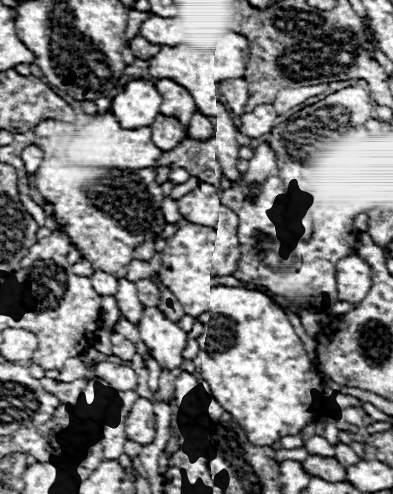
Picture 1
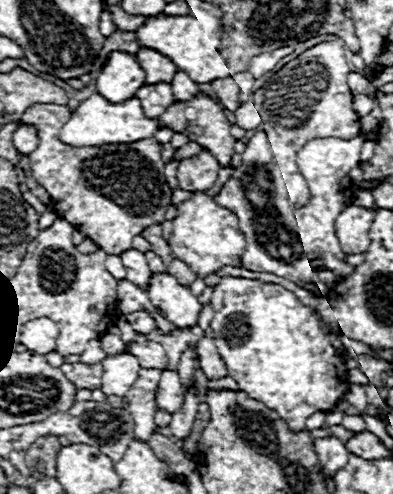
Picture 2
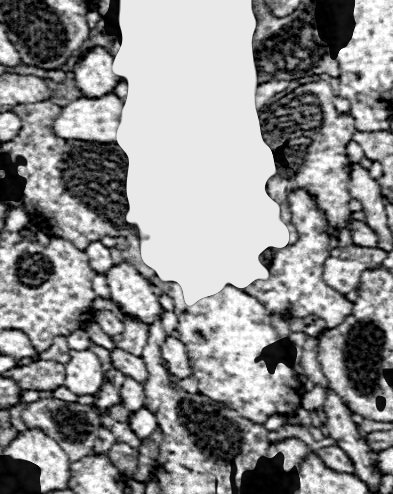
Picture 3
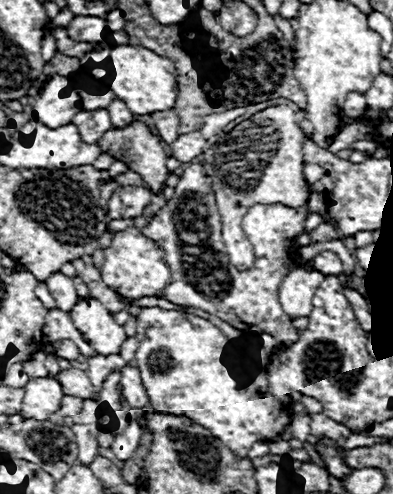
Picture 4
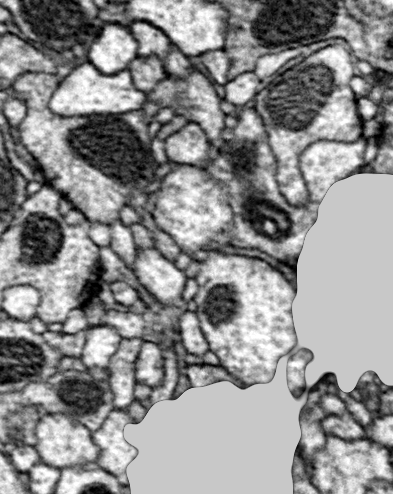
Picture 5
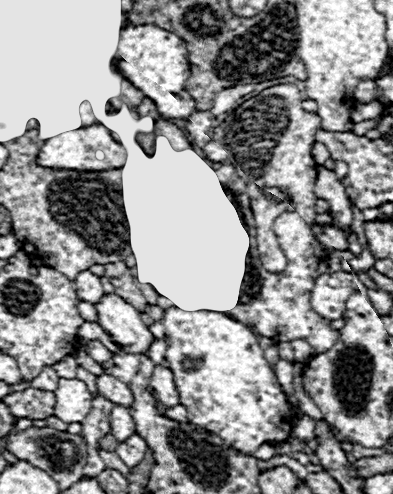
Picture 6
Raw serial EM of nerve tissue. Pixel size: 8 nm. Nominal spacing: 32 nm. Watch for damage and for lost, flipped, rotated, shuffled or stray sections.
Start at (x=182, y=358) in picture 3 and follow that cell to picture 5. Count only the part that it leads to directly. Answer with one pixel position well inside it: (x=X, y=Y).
(x=193, y=340)

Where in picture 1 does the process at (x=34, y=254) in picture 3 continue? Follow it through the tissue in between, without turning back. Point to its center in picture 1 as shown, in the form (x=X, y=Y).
(x=44, y=296)

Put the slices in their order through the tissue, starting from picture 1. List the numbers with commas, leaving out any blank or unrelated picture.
1, 5, 2, 4, 6, 3

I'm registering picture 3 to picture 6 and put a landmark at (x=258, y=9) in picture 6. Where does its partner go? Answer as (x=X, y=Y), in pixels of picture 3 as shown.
(x=293, y=7)

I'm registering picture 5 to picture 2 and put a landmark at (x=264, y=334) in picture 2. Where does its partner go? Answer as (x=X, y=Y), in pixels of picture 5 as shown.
(x=247, y=309)

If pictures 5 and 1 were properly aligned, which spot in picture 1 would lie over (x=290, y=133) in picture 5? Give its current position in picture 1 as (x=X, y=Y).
(x=302, y=169)

